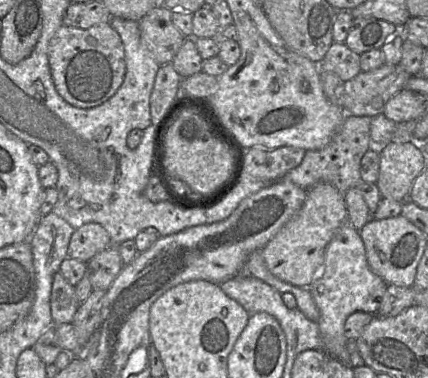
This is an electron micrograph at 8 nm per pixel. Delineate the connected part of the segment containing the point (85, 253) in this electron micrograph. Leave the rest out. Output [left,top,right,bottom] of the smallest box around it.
[67,222,110,263]

